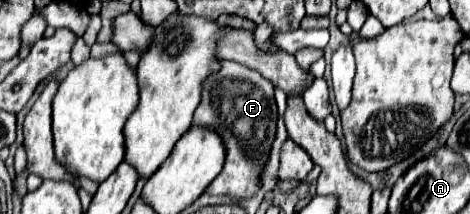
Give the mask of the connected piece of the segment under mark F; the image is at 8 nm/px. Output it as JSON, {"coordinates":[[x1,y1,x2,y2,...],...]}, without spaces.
{"coordinates":[[222,60,220,74,210,76,204,84,202,102,196,108,192,122,192,126,208,126,218,130,226,142,228,154,224,170,206,188,208,194,230,194,236,198,248,198,258,190,258,178,274,142,276,120,278,110,274,102,272,84,252,68,246,68,230,60]]}

